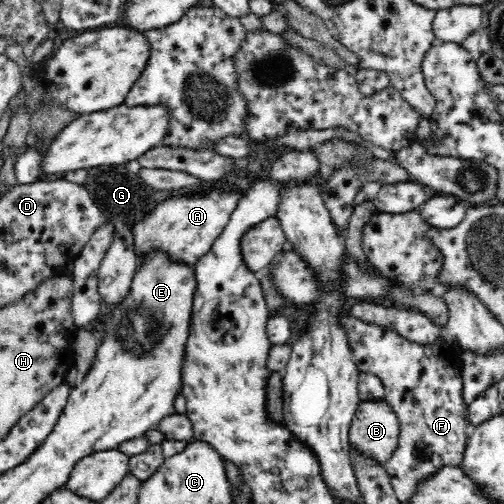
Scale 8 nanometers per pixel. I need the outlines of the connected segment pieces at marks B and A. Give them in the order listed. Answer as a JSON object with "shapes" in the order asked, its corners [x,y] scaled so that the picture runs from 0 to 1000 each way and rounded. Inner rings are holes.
{"shapes":[[[[714,798],[692,849],[696,889],[764,919],[790,885],[792,861],[792,829],[770,798]]],[[[431,359],[405,375],[375,379],[373,387],[357,385],[317,401],[266,448],[272,504],[323,496],[337,512],[389,528],[395,512],[413,504],[425,478],[440,464],[480,385],[484,381],[472,367],[450,369]]]]}

